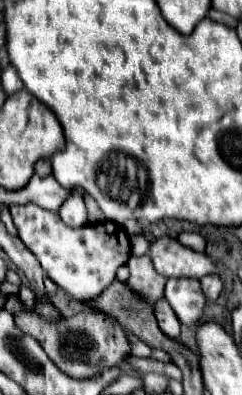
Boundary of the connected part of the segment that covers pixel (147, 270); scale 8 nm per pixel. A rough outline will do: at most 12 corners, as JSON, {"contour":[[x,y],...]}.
{"contour":[[131,255],[127,287],[149,305],[163,299],[165,281],[147,255]]}

